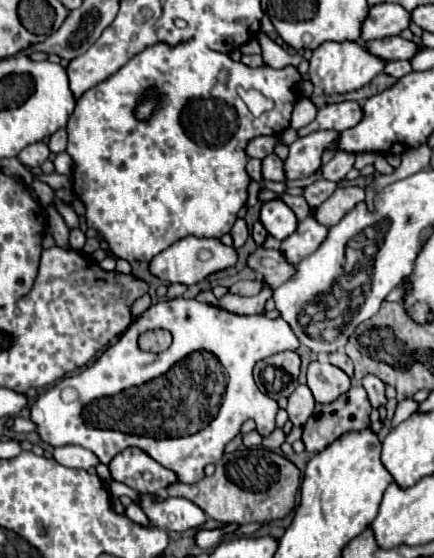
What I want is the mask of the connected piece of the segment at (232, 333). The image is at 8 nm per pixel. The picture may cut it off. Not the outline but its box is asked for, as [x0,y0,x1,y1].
[31,299,299,483]

